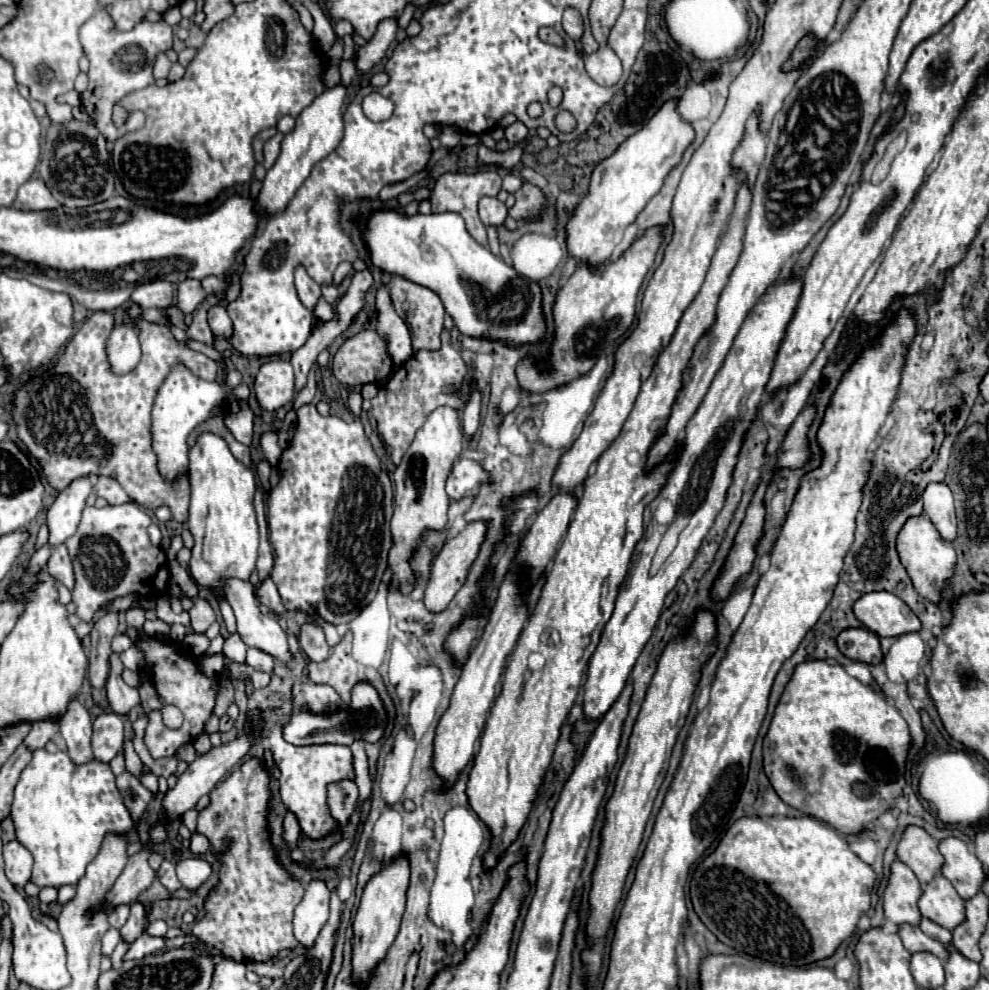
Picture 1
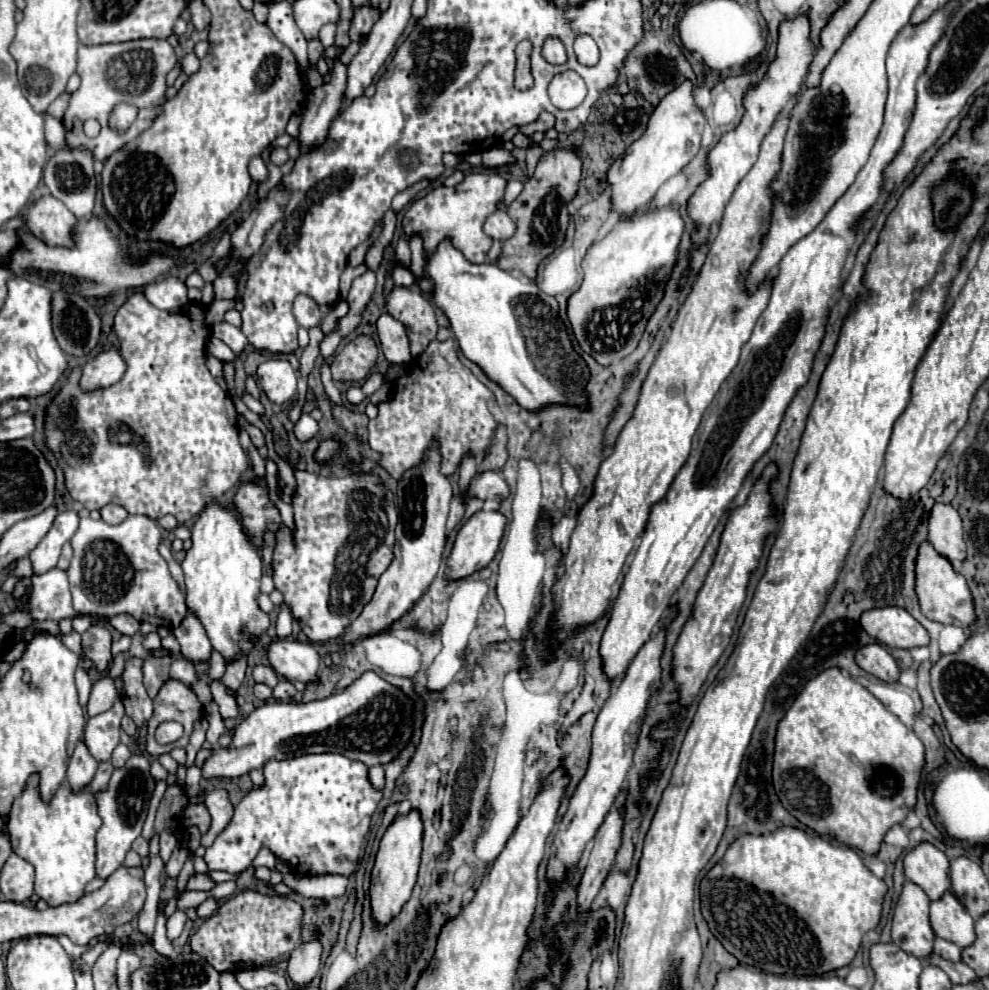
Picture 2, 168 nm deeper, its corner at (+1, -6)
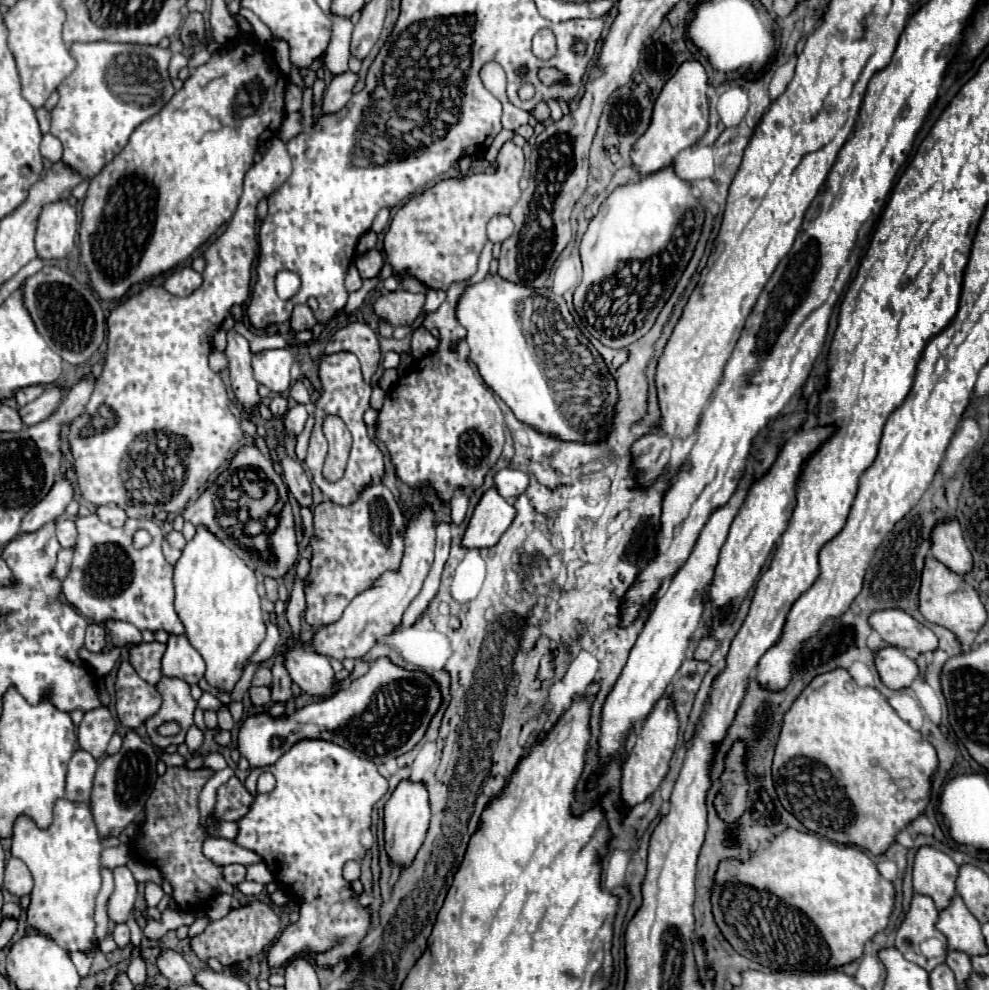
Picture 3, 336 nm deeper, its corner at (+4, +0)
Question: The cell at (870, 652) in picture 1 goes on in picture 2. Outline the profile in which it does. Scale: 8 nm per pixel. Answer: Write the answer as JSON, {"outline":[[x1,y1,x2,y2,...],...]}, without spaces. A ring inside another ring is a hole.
{"outline":[[870,643,870,645,860,647,856,651,854,659,866,673,870,673,886,683,892,683,898,679,898,663,886,651,886,647,880,643]]}

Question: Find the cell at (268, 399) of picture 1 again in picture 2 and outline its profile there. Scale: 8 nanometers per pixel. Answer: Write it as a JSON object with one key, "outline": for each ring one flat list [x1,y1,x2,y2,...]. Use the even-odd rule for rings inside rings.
{"outline":[[270,359,258,367,258,383,272,403,286,403,296,395,296,371,288,361]]}

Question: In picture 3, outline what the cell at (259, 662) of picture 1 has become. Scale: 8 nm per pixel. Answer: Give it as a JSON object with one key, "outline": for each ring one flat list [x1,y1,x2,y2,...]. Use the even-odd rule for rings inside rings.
{"outline":[[259,667,255,677,253,677,253,685,255,687,263,687,263,685,271,685,271,669,269,667]]}

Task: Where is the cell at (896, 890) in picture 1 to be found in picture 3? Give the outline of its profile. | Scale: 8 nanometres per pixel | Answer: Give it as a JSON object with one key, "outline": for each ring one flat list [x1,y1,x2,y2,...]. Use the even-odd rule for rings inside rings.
{"outline":[[915,895,911,901,911,911,905,917,903,925,897,931,895,947,913,963,923,967,925,971,933,971,937,965,945,963,947,957,947,941,943,933,937,931,935,923,939,919,939,911,931,897],[937,939,939,943,933,947,931,953,925,953,925,945]]}

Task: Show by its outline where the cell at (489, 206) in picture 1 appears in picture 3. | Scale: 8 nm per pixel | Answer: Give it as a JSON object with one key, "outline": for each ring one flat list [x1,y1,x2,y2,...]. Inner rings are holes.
{"outline":[[499,215,499,217,493,217,487,225,487,237,491,243,503,243,505,239,511,237,513,233,513,221,509,215]]}

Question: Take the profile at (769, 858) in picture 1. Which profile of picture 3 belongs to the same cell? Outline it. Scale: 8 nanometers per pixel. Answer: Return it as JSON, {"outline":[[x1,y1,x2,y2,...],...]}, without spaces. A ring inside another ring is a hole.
{"outline":[[785,829,777,839,771,841,771,845,767,849,759,849,749,861,737,861,737,859,725,859,721,861,717,875,715,875,715,887,713,887,713,895,711,895,711,903,713,903,713,915,715,915,715,923,719,925,721,933,725,935,725,939,733,945,733,949,759,963,769,967,771,971,803,971,803,973,825,973,831,969,837,969,845,963,851,963,855,959,859,959,863,955,863,947,867,941,871,941,877,933,881,933,887,923,889,917,893,913,895,907,895,887,891,881,887,881,885,877,881,877,881,873,877,871,875,861,863,853,861,849,853,847,853,845,844,845,830,841,826,837,817,835,810,831,797,831,797,829]]}

